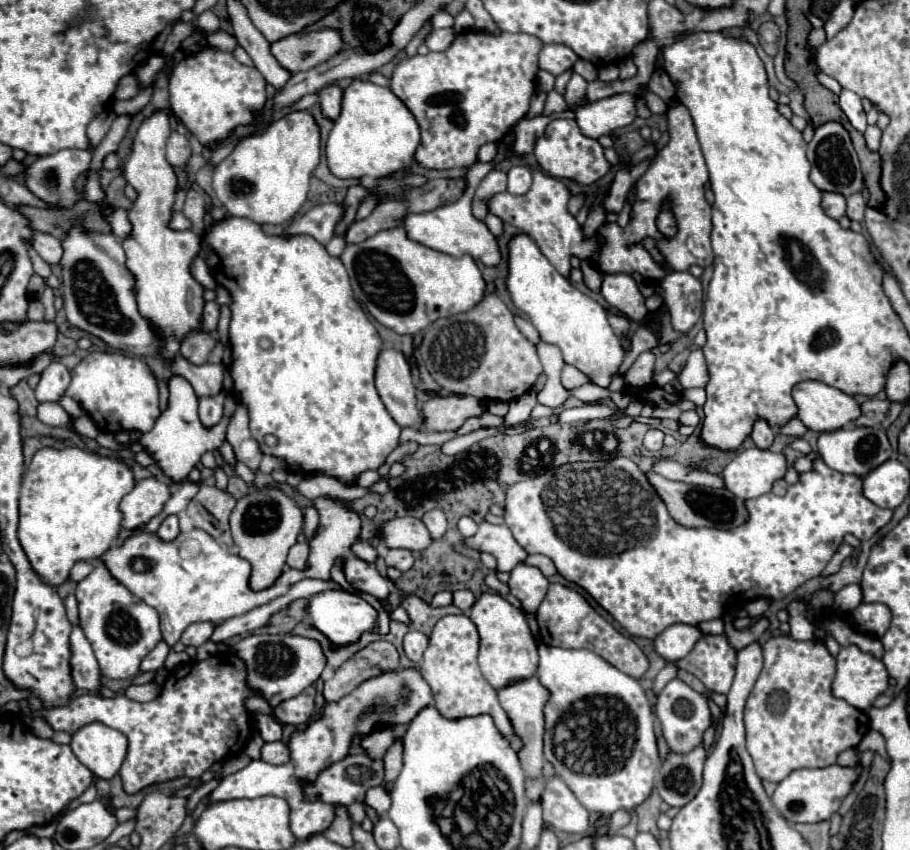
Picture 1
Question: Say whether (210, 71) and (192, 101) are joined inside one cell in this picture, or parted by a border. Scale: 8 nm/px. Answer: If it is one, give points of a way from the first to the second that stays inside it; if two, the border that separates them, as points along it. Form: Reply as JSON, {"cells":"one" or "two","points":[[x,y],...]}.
{"cells":"one","points":[[207,91]]}

